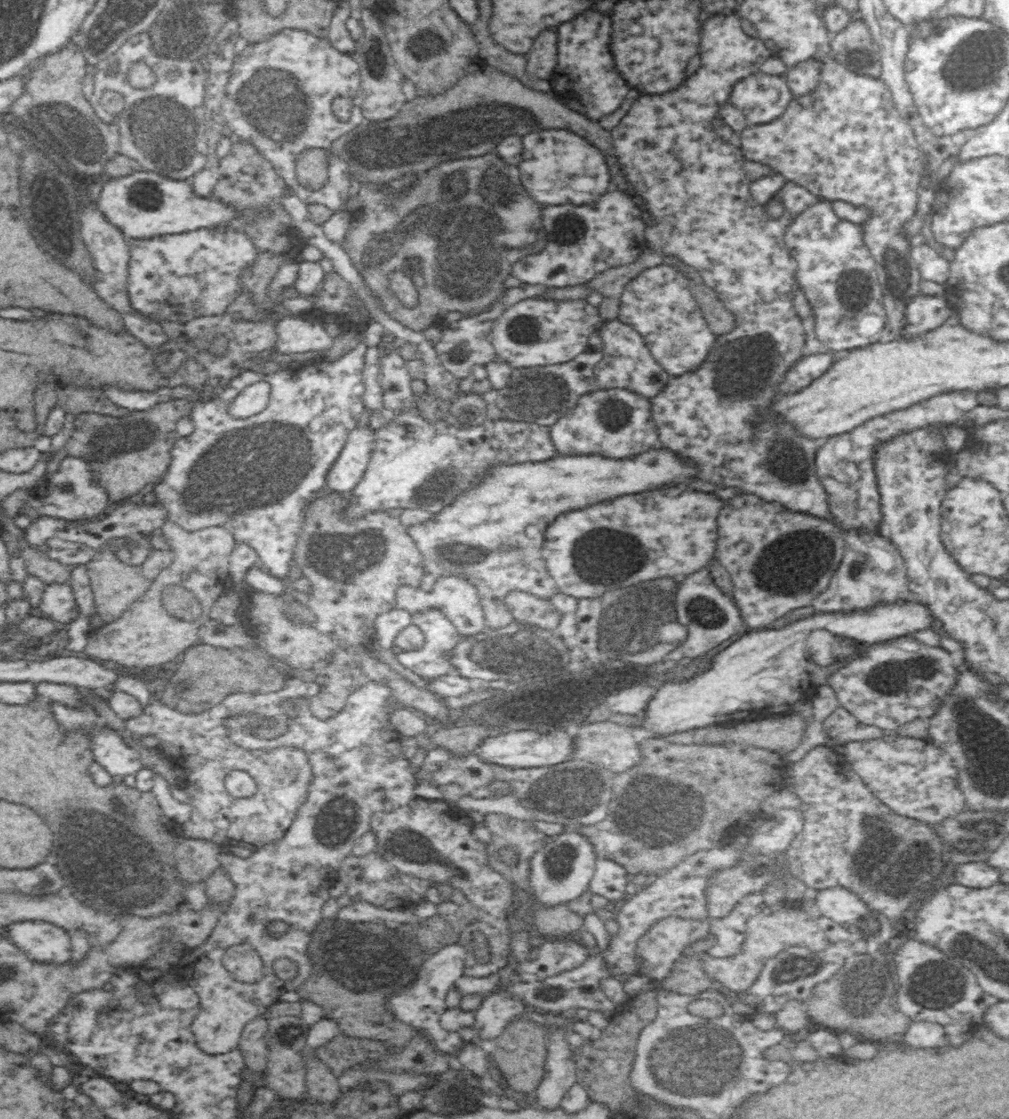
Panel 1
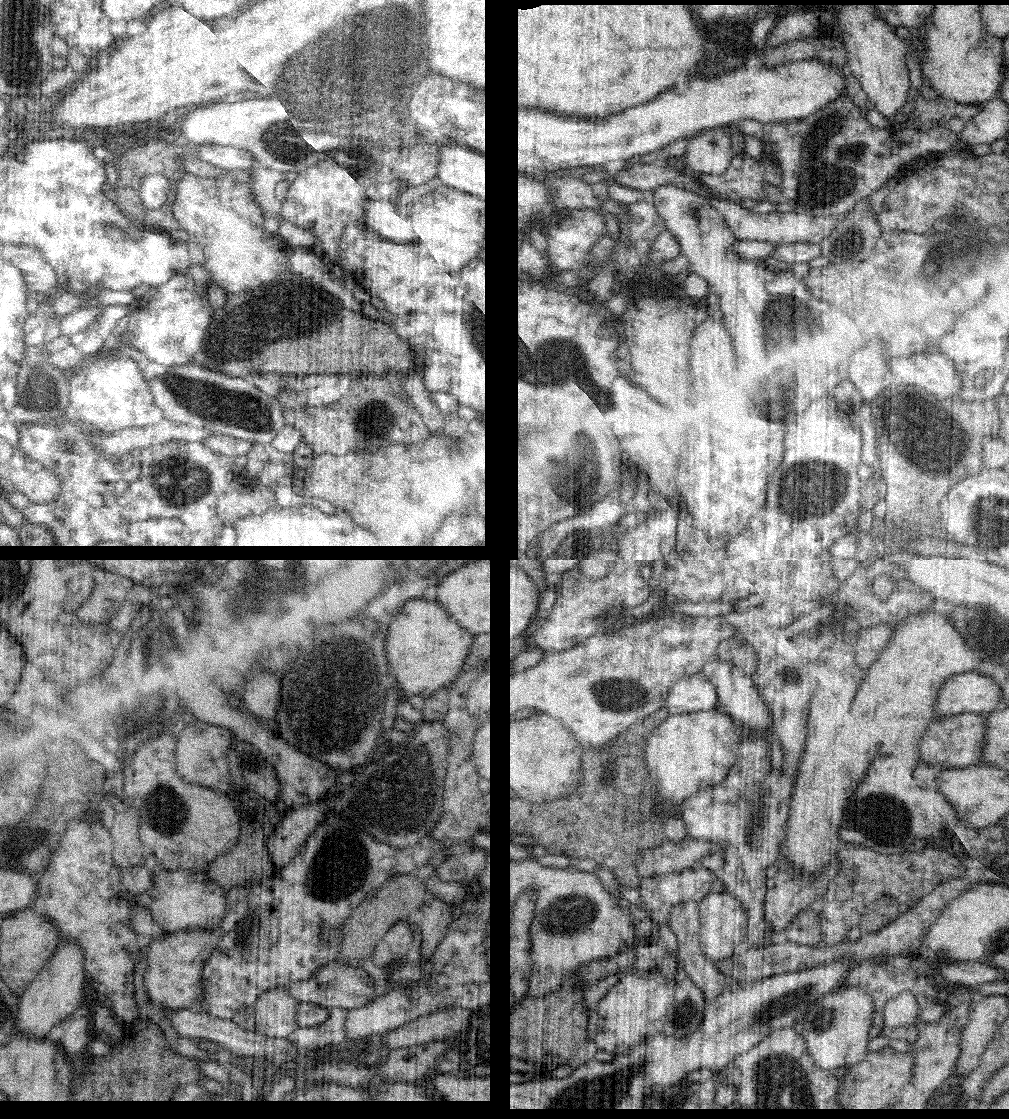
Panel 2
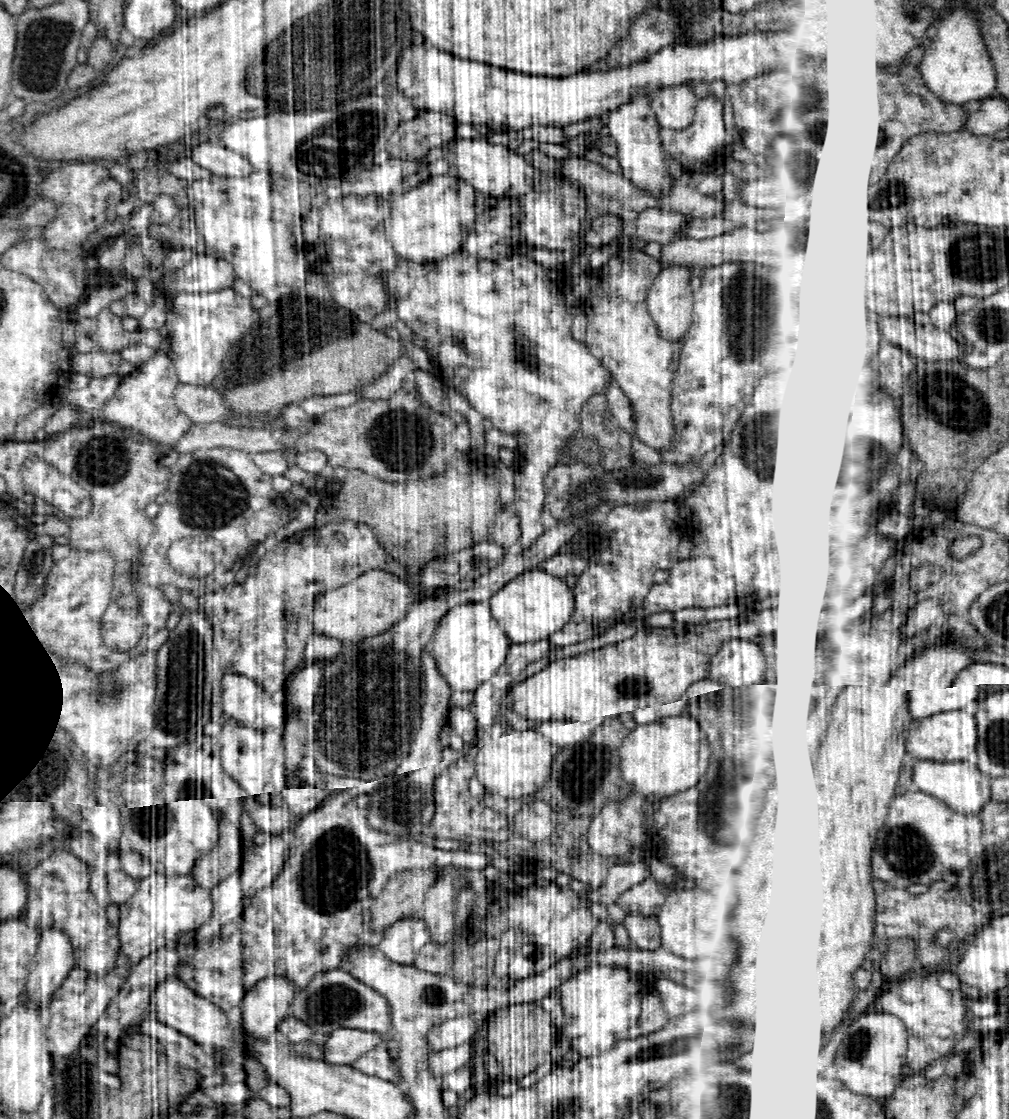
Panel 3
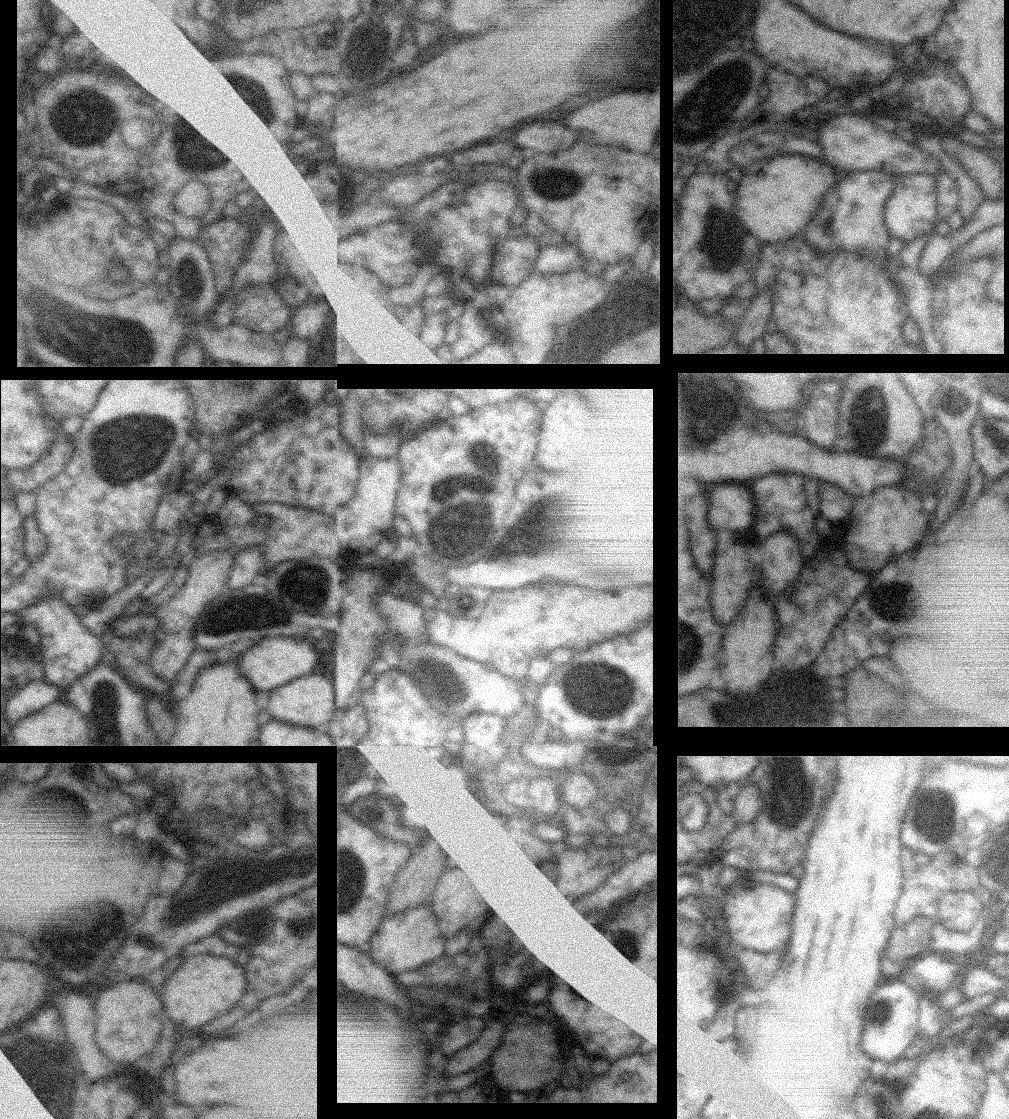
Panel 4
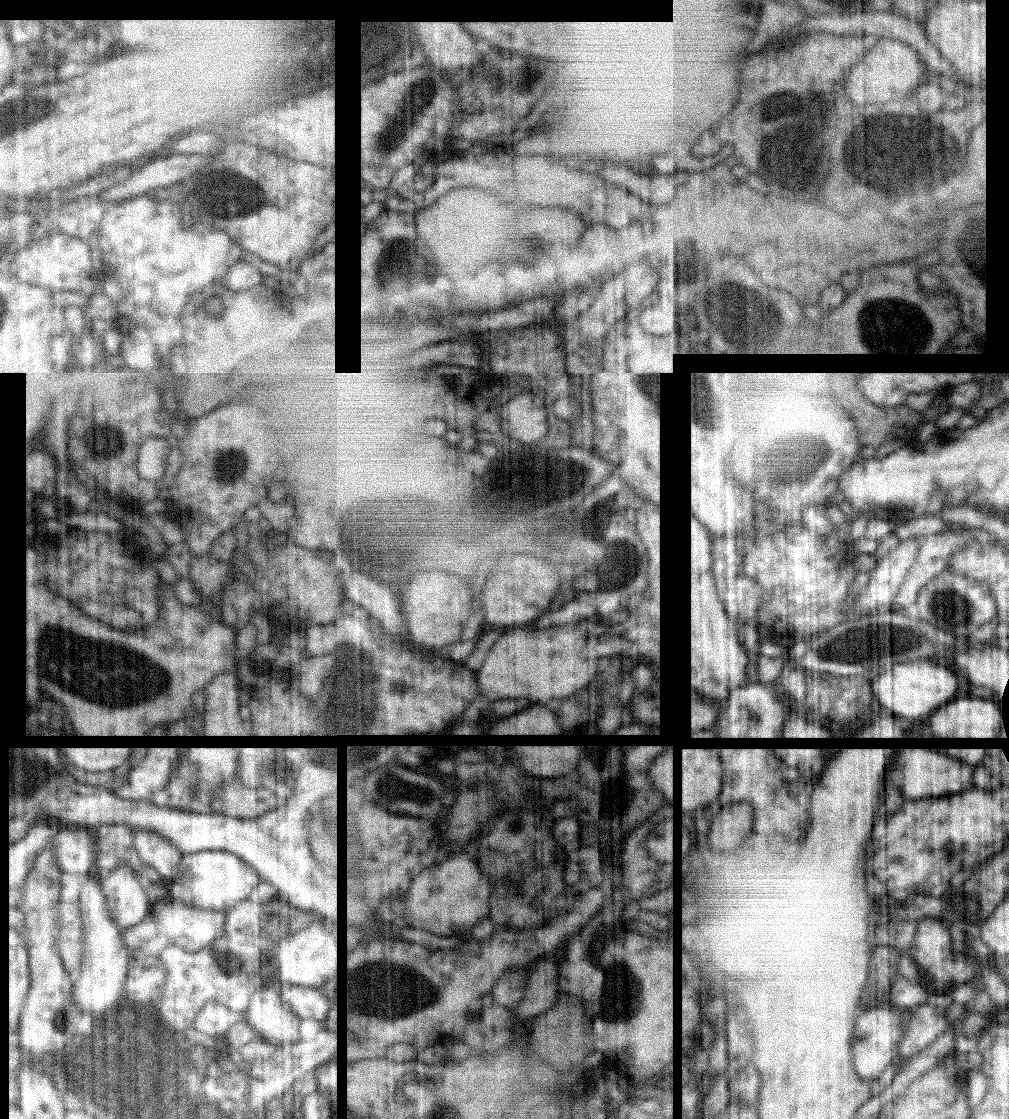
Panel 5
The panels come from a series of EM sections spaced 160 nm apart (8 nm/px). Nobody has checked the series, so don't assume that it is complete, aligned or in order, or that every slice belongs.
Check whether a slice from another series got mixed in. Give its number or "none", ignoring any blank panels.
1

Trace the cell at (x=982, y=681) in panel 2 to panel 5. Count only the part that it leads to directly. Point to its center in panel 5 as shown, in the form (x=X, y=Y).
(x=911, y=689)

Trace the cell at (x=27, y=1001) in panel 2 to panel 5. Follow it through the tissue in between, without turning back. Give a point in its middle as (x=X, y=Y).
(x=124, y=895)

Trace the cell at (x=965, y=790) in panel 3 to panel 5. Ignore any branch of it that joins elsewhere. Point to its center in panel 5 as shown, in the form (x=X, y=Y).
(x=921, y=773)

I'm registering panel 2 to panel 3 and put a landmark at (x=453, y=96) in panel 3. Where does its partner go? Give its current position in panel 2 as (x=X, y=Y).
(x=462, y=110)

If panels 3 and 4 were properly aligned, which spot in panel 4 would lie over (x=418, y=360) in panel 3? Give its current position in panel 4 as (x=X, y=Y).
(x=760, y=343)

